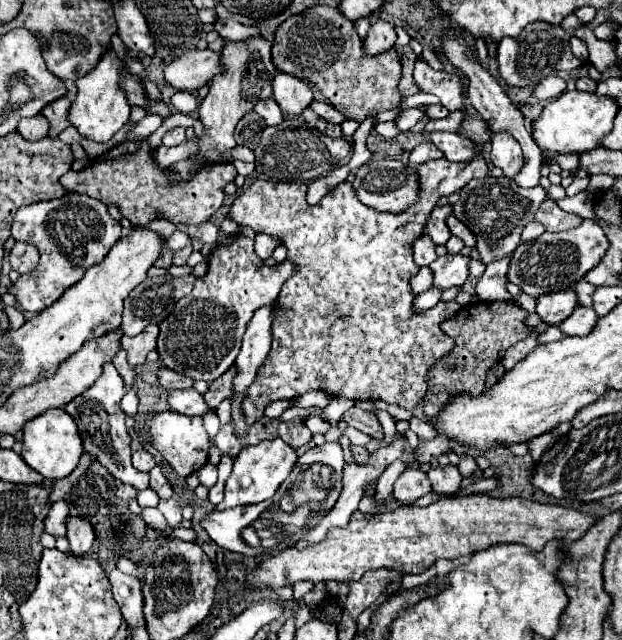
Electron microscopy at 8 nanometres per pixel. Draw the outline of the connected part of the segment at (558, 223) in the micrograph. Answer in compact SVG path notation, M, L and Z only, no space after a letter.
M547 198L545 204L541 204L541 208L537 210L535 222L541 222L541 224L543 224L547 230L551 230L551 232L561 232L579 226L582 218L576 214L563 212L563 210L555 204L555 200Z

